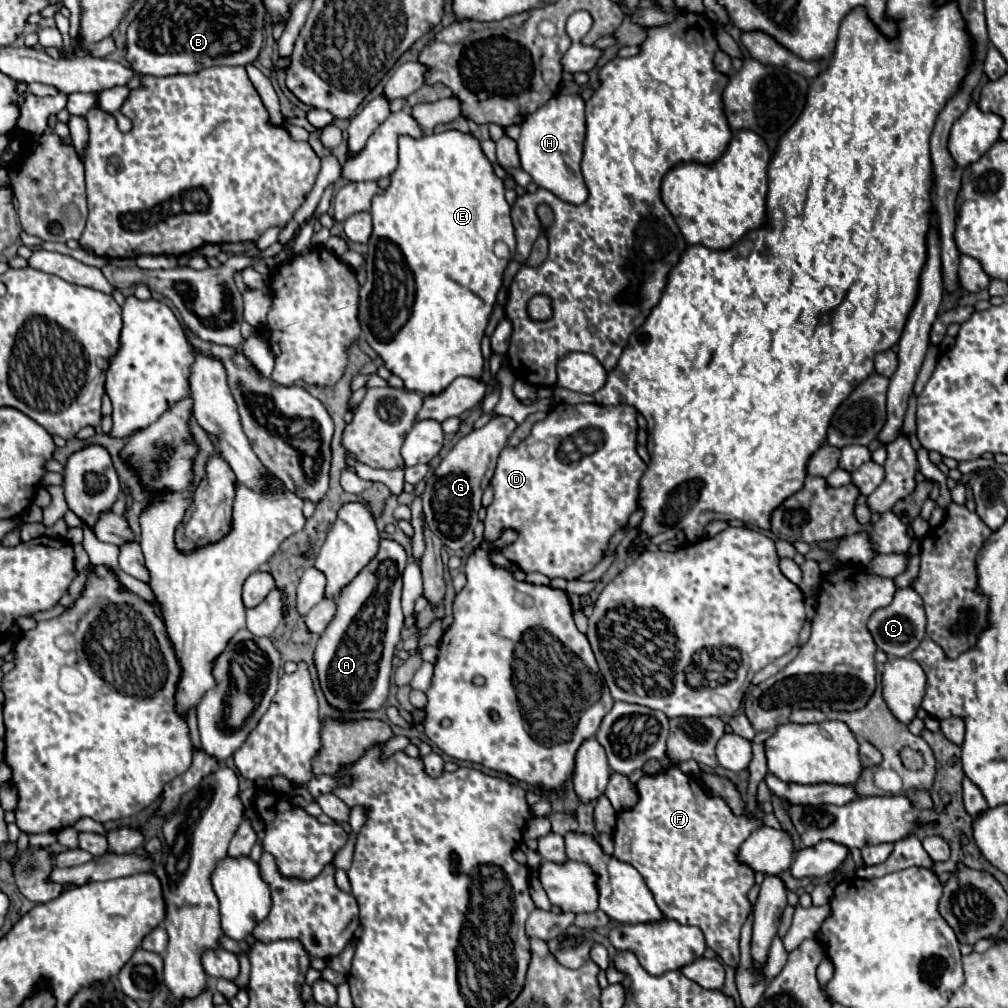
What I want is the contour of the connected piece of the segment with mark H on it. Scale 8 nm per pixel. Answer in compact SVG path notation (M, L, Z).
M555 95L535 113L527 115L521 123L521 137L517 139L521 169L527 171L539 187L551 191L553 195L557 195L559 199L563 199L567 203L581 205L587 199L587 185L581 175L583 141L585 141L585 103L583 103L583 99L579 95Z

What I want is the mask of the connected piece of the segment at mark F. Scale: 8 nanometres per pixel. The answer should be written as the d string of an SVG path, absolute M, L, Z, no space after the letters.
M671 765L671 767L667 767L667 769L663 769L661 773L655 773L655 775L643 775L643 777L637 781L635 787L637 787L637 793L639 793L637 805L635 805L633 809L621 811L621 813L617 815L617 825L615 825L615 833L613 833L615 857L617 857L619 861L631 863L631 865L641 873L645 885L647 885L649 891L653 893L653 899L655 899L657 907L661 909L661 913L663 913L665 917L673 917L673 919L677 919L677 921L683 923L683 925L697 925L697 927L703 931L703 935L705 935L707 947L711 947L711 949L721 957L721 961L723 961L725 965L737 967L737 963L739 963L739 933L741 933L741 927L743 927L743 923L745 923L745 919L747 919L747 915L749 915L749 911L751 911L751 903L749 903L749 899L747 899L747 891L749 891L749 889L753 887L753 883L755 883L755 881L753 881L753 871L749 869L749 865L741 863L741 861L737 859L737 855L739 855L741 843L743 843L755 829L759 829L759 827L763 825L763 821L761 821L759 817L755 817L755 815L735 815L735 813L729 809L729 805L723 801L723 797L711 795L695 777L683 773L683 771L679 769L679 765Z

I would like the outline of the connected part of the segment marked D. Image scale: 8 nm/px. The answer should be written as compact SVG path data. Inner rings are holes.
M555 405L543 421L533 425L531 435L517 447L505 447L491 479L495 497L487 507L485 539L499 537L503 527L519 531L519 539L503 549L503 555L525 573L539 571L551 579L577 579L591 571L609 547L611 537L629 521L637 509L639 479L647 465L637 455L637 409L631 405ZM585 477L591 477L587 483Z

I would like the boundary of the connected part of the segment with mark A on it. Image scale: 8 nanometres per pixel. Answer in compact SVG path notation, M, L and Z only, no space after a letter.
M381 539L377 555L335 597L337 615L317 643L315 665L327 701L341 711L379 709L389 695L391 659L401 641L405 619L401 611L401 575L405 565L405 549L391 539Z

